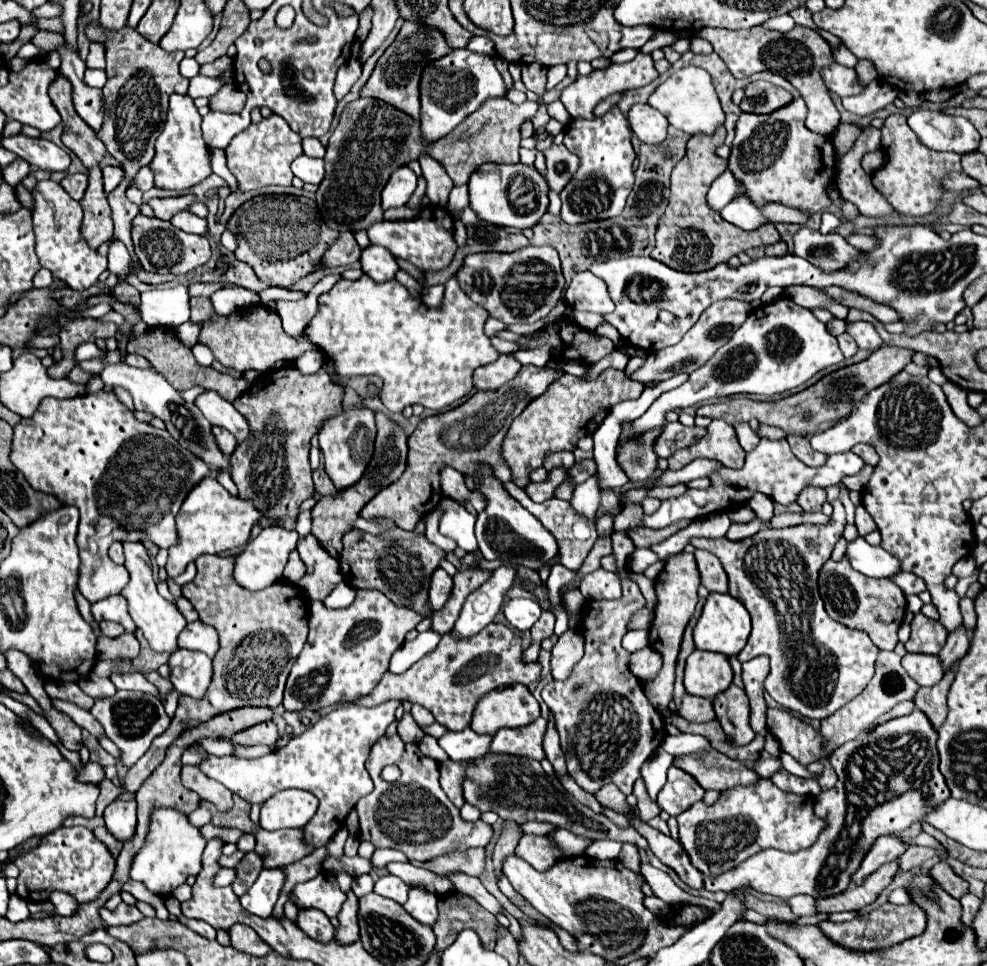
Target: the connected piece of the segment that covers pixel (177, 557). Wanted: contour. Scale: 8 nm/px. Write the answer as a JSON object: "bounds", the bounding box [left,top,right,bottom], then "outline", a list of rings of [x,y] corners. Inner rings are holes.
{"bounds":[166,476,260,578],"outline":[[[208,476],[202,478],[188,492],[180,508],[180,514],[176,516],[180,544],[168,550],[168,564],[166,564],[168,576],[174,578],[182,574],[186,564],[194,562],[200,554],[222,554],[236,546],[244,546],[250,536],[250,528],[258,520],[260,520],[260,512],[252,508],[252,502],[232,498],[216,478],[208,478]]]}

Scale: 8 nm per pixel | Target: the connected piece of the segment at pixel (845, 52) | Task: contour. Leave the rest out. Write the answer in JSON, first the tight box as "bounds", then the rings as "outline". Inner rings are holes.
{"bounds":[832,46,858,68],"outline":[[[844,46],[832,47],[834,59],[837,63],[849,68],[855,68],[858,59]]]}

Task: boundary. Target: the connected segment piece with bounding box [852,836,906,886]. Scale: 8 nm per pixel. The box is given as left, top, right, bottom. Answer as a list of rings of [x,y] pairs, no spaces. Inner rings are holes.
[[[880,836],[872,848],[866,852],[860,868],[852,874],[852,884],[862,884],[866,876],[870,876],[876,868],[880,868],[884,862],[894,860],[896,856],[902,856],[906,850],[906,846],[902,844],[902,840],[892,838],[892,836]]]

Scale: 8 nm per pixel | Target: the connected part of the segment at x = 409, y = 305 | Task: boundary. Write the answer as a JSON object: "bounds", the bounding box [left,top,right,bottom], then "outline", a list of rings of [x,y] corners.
{"bounds":[304,276,500,412],"outline":[[[362,276],[360,280],[342,278],[330,292],[324,292],[318,298],[318,312],[308,322],[304,334],[334,362],[338,376],[380,376],[384,382],[380,400],[390,412],[402,412],[406,406],[414,404],[442,412],[444,408],[452,408],[460,400],[468,398],[474,390],[474,370],[494,362],[500,354],[484,334],[488,312],[460,290],[456,278],[446,282],[440,308],[430,308],[418,298],[420,296],[412,296],[398,280],[378,284],[368,276]]]}

